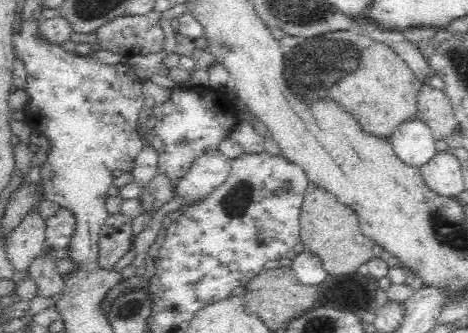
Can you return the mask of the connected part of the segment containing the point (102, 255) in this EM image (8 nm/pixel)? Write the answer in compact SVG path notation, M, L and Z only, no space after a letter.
M120 212L111 213L106 219L98 239L98 264L101 269L112 271L115 264L133 248L132 220Z

